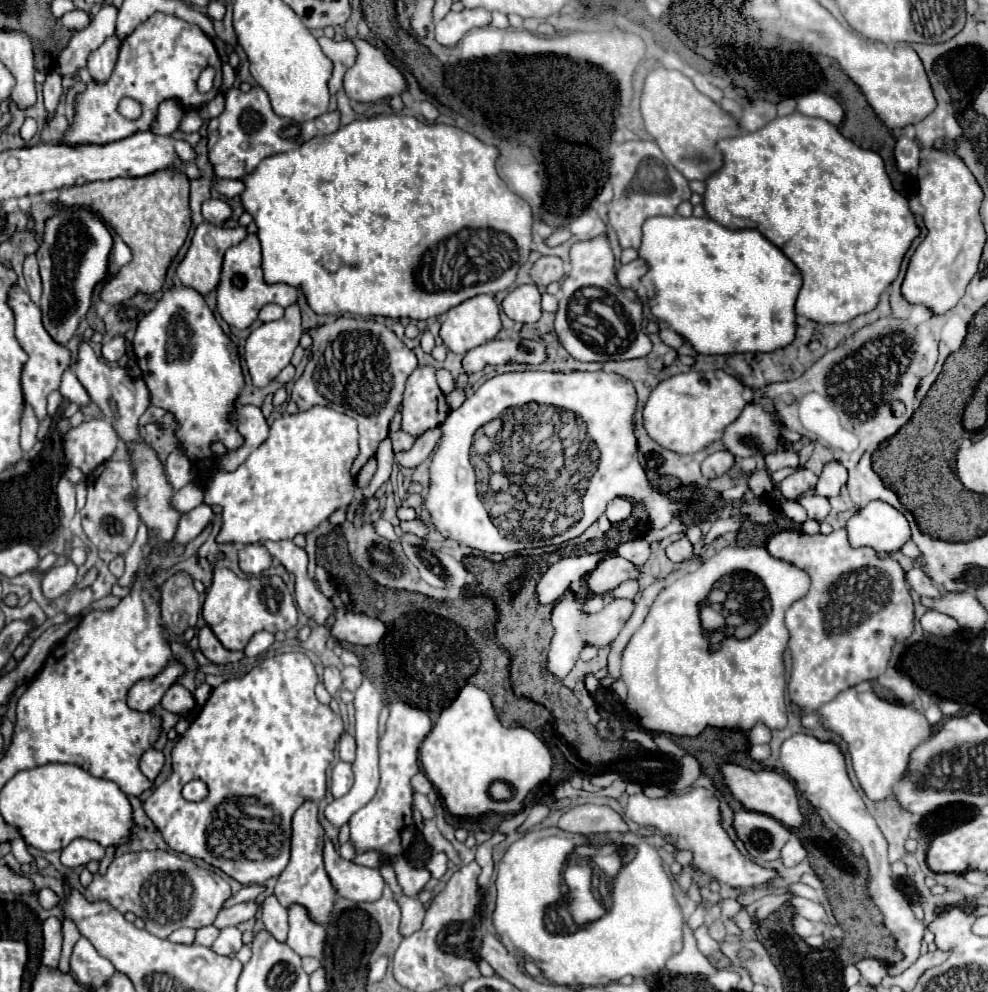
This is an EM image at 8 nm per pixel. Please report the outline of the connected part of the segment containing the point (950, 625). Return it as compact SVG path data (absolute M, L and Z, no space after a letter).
M926 611L920 619L920 625L926 633L932 633L932 635L952 635L960 629L954 617L940 611Z

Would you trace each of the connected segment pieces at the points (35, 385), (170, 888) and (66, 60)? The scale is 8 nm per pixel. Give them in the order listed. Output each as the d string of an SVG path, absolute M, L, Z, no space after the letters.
M14 287L12 293L10 293L10 297L8 297L8 303L14 309L14 317L16 317L16 339L22 345L22 349L28 353L28 363L24 365L21 374L24 401L28 405L32 405L36 419L44 421L47 415L46 399L48 399L48 395L52 391L56 391L60 387L62 373L72 367L74 359L72 359L72 353L70 353L70 349L66 345L56 343L48 335L48 331L44 331L42 311L40 311L40 307L36 303L32 303L32 299L28 297L26 291L22 291L20 287Z
M138 851L114 857L106 875L94 875L94 881L86 887L84 897L90 903L106 901L120 913L132 911L136 917L140 917L146 923L146 931L150 931L156 937L168 937L172 931L180 927L200 929L204 925L212 925L216 915L222 911L224 903L232 897L232 889L218 873L198 867L192 859L180 859L168 851Z
M104 5L98 15L90 21L90 25L78 31L66 45L66 49L58 57L58 73L62 77L76 77L80 69L86 67L88 55L102 45L102 41L114 35L116 25L116 7Z

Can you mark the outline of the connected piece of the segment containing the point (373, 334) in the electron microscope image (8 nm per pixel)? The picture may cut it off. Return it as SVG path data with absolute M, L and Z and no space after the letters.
M338 317L334 323L310 329L314 339L312 357L302 377L294 383L292 401L306 411L314 405L346 413L358 421L360 455L352 465L352 475L376 455L378 443L388 435L388 423L402 401L404 385L416 369L416 355L382 323L372 319Z

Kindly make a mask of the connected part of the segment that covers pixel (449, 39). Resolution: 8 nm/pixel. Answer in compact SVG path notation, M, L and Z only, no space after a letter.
M462 9L450 11L436 23L436 41L444 47L454 47L470 29L490 25L492 15L488 9Z

